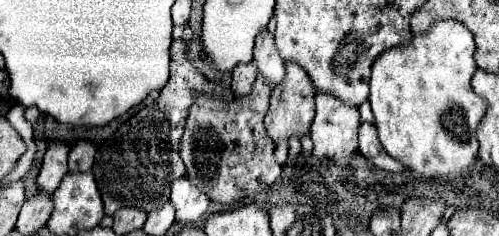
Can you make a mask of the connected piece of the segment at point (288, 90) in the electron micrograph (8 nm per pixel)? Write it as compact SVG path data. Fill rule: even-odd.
M287 63L285 79L273 87L271 91L271 107L265 115L265 127L269 131L269 137L277 143L279 139L289 139L291 135L305 135L309 133L311 121L315 117L315 87L309 83L309 75L297 67L297 63Z

